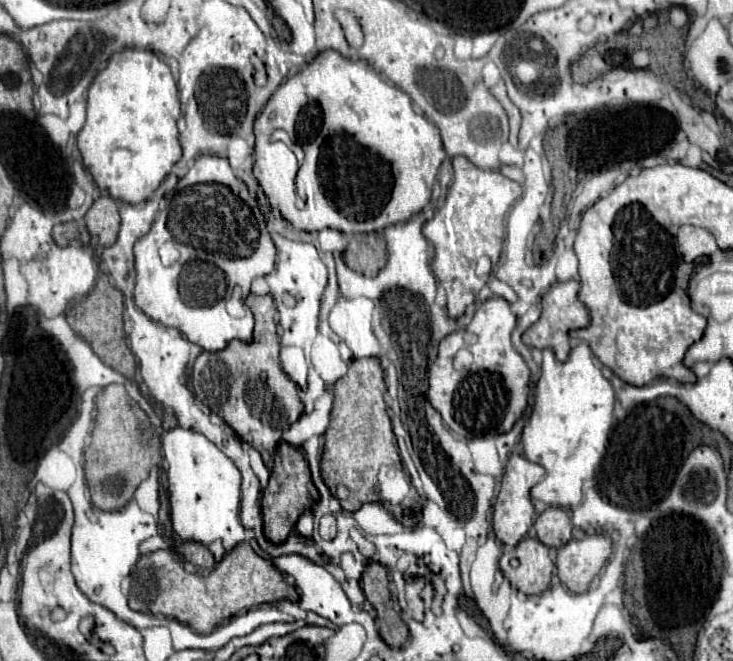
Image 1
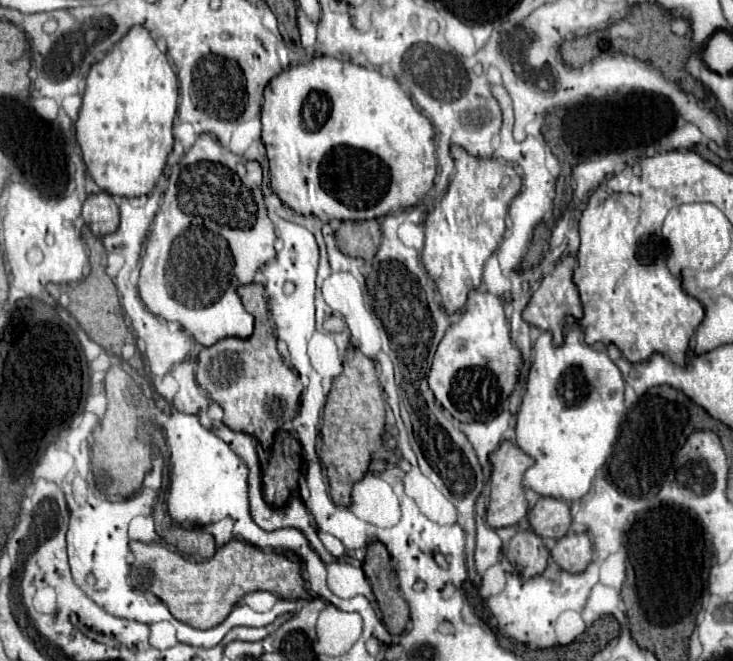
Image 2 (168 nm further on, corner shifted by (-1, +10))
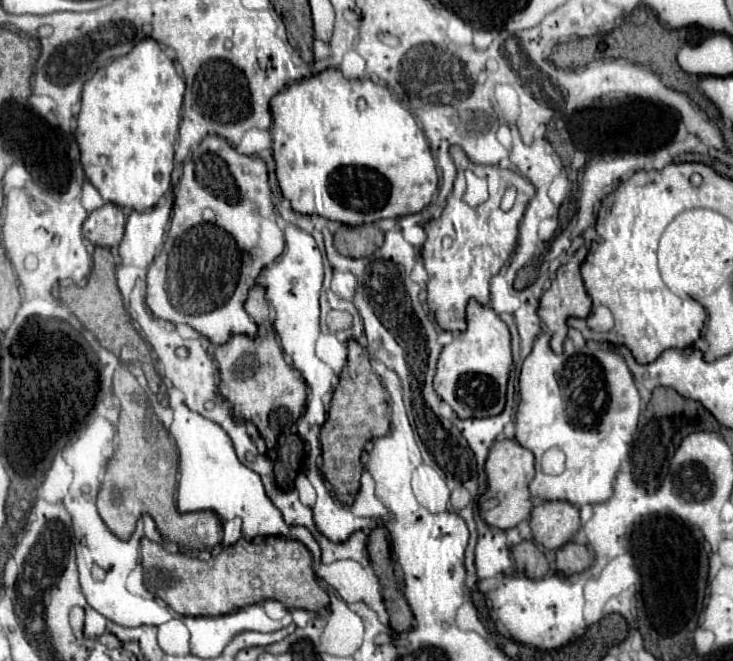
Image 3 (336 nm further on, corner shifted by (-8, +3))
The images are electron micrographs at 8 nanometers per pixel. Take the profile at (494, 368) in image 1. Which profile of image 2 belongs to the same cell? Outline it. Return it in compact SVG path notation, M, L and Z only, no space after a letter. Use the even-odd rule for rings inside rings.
M471 291L467 311L461 321L451 325L441 339L429 371L429 387L435 399L461 423L491 421L503 411L503 405L517 387L523 367L521 351L509 337L509 323L501 297L489 291Z

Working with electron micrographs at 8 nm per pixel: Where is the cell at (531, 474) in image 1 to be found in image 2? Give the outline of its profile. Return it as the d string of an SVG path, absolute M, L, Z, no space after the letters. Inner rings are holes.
M503 441L499 449L491 455L493 475L491 475L491 503L487 507L487 523L495 527L515 527L527 515L527 499L523 487L523 475L529 467L533 467L533 459L523 453L515 443Z

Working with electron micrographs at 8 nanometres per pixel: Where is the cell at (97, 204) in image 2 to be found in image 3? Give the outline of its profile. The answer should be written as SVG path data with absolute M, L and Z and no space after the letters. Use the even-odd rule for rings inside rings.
M108 202L102 208L90 212L90 216L84 220L82 232L94 246L114 248L124 236L124 224L126 218L122 214L122 208Z

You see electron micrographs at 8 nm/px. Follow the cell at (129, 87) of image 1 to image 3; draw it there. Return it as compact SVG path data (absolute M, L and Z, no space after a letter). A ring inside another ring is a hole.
M146 38L138 42L126 56L112 60L106 68L98 68L84 84L82 108L78 114L76 142L80 148L80 162L90 184L100 192L104 202L130 206L136 212L152 208L170 188L170 174L174 168L174 142L178 134L184 80L176 74L174 62L164 54L162 46Z

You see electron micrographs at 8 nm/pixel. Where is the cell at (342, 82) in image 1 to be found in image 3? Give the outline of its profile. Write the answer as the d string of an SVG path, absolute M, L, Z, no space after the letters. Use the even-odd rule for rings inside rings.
M324 70L306 82L292 84L284 92L276 94L272 98L272 115L276 176L284 198L290 200L296 212L358 226L380 218L414 214L430 204L438 186L438 174L428 140L414 116L392 98L392 92L384 84L374 84L370 80L346 80L340 70ZM358 98L366 100L366 110L356 108Z

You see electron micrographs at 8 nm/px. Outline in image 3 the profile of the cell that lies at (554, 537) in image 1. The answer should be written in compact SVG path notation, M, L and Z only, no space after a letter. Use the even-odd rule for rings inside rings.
M540 502L532 508L530 530L536 544L556 550L580 528L580 512L570 502Z

